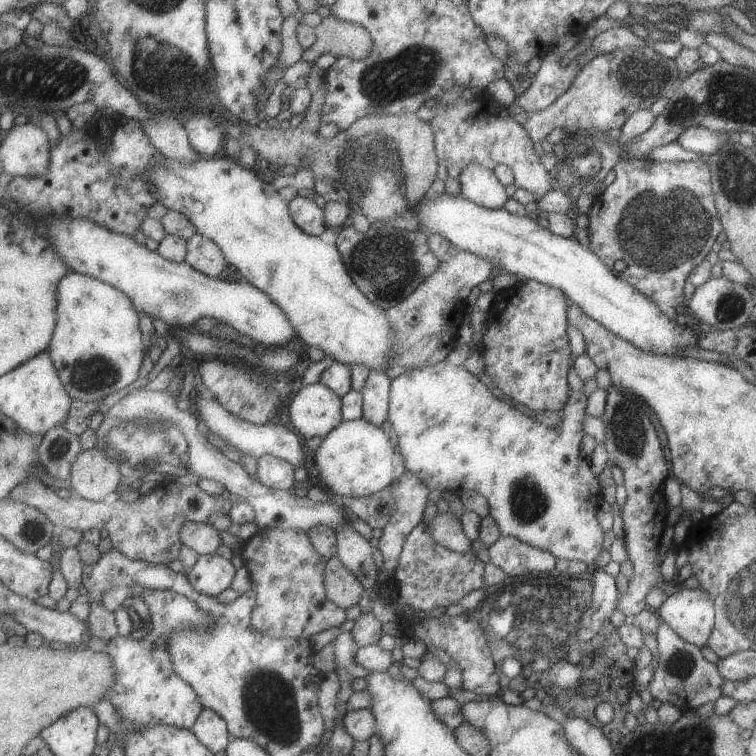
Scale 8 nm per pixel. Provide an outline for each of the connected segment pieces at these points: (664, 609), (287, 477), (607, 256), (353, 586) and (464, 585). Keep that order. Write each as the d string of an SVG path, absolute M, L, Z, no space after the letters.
M679 585L663 599L656 615L677 636L701 649L713 628L714 604L707 591Z
M263 455L257 460L255 476L272 489L288 490L295 484L295 467L288 460L275 455Z
M645 158L621 159L612 169L614 180L601 193L593 195L587 212L588 248L615 275L650 298L665 316L675 319L675 308L686 304L683 284L688 274L709 254L722 230L710 183L711 168L698 160L657 162Z
M338 554L328 559L324 581L329 598L344 609L359 604L367 594L360 578L343 564Z
M421 521L406 540L394 580L398 594L409 606L419 613L435 613L461 603L465 596L485 586L485 573L486 565L475 553L453 552L436 541Z

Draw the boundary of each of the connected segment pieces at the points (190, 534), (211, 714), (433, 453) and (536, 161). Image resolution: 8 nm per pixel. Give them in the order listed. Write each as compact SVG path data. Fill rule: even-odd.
M187 521L182 526L182 542L196 550L200 556L215 554L221 546L221 531L212 524Z
M205 708L191 729L213 754L225 751L233 739L227 721L213 709Z
M448 360L434 365L427 365L425 368L408 369L396 379L392 380L392 393L390 400L390 424L394 432L398 435L398 455L404 461L405 472L416 474L431 490L449 490L455 494L462 490L474 490L486 497L489 504L489 514L497 521L501 537L518 538L532 547L539 547L541 550L549 551L556 559L568 561L581 561L586 565L594 566L601 548L603 531L597 523L595 512L601 503L601 487L597 479L589 470L590 461L585 458L580 451L580 440L584 435L581 428L581 419L586 414L586 397L582 392L569 391L566 405L563 409L563 419L555 428L548 428L543 423L538 423L534 418L524 416L515 408L509 407L504 401L497 397L495 391L487 387L483 380L479 380L477 375L471 374L463 365L451 364Z
M454 85L448 91L444 91L437 99L441 110L439 113L435 111L435 115L431 120L436 136L436 147L438 151L438 161L441 165L457 166L461 170L466 169L469 165L481 165L488 169L497 168L499 165L510 166L514 173L514 186L522 188L527 192L533 193L535 202L539 200L547 191L554 188L553 179L546 167L542 165L541 158L535 155L532 150L533 142L530 135L527 134L525 128L510 117L508 110L505 110L499 102L492 101L487 91L472 89L469 87L460 87Z

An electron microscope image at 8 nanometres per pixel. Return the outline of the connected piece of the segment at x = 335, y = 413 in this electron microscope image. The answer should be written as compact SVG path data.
M319 382L303 385L288 408L294 428L303 438L324 439L344 421L342 398L331 387Z

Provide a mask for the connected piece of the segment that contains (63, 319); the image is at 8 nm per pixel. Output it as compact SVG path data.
M75 271L58 284L58 324L48 350L73 399L102 401L139 378L145 344L134 302L118 288Z

